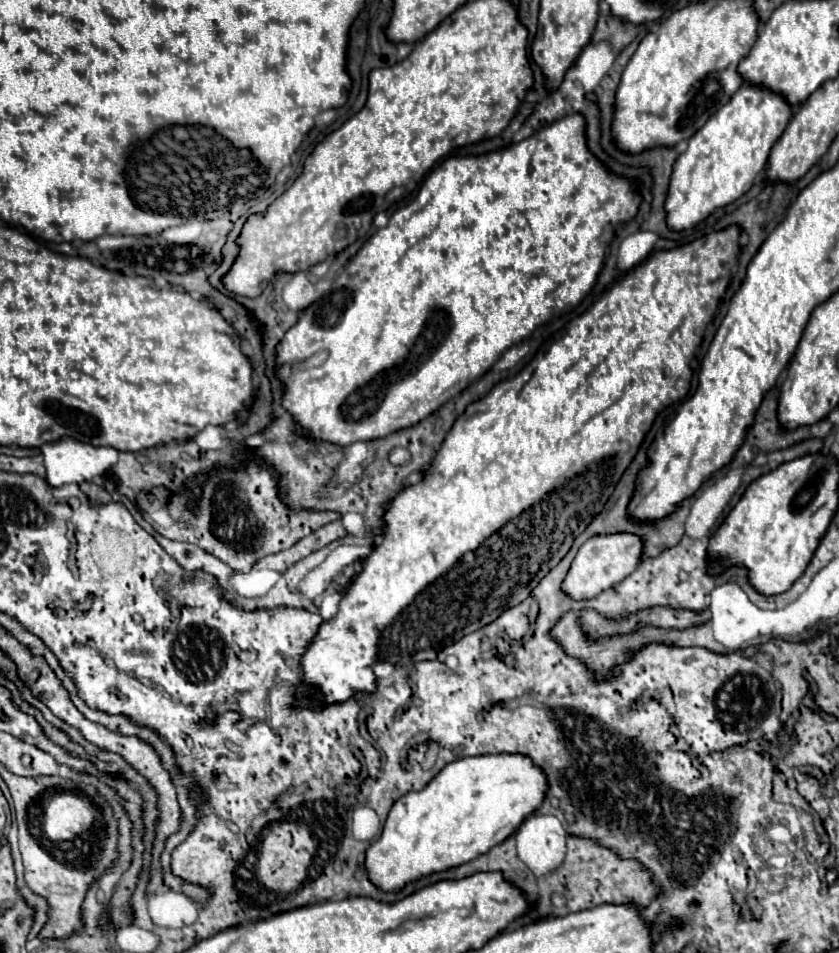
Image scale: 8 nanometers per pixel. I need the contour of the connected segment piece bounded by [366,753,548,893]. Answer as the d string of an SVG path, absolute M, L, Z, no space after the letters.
M480 755L448 763L422 791L408 793L392 805L380 839L366 849L366 873L370 883L384 893L400 891L406 883L472 861L508 839L514 829L540 807L546 789L544 771L524 755Z

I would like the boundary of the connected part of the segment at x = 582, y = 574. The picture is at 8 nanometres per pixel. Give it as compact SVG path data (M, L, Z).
M614 533L614 535L596 535L588 539L576 553L572 567L562 581L562 593L576 601L592 599L600 591L606 591L614 585L618 585L622 579L626 579L640 563L642 553L642 541L636 535L630 533Z

